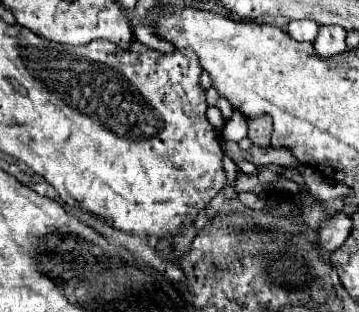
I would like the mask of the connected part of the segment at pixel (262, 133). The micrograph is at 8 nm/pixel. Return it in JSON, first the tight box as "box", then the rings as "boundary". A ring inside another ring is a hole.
{"box":[247,115,273,147],"boundary":[[[261,115],[257,119],[247,119],[247,125],[249,125],[249,139],[253,141],[253,145],[269,147],[271,131],[273,131],[271,117],[269,115]]]}

